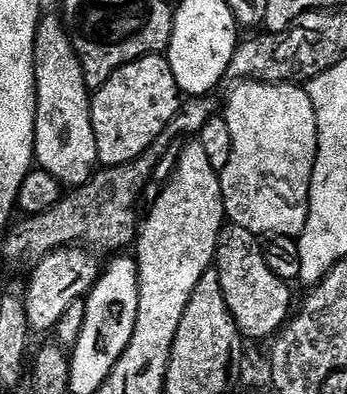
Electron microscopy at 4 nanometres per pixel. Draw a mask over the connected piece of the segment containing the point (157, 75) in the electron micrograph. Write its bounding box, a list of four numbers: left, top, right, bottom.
[91,54,181,166]

